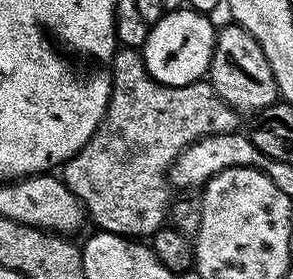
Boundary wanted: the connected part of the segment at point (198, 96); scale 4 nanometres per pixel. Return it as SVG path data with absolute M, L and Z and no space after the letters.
M118 49L111 63L111 77L113 87L105 114L91 140L87 140L85 147L64 163L63 181L67 189L83 203L86 215L94 222L94 227L107 233L141 240L166 225L171 209L169 170L173 161L201 138L212 134L234 133L238 129L238 115L233 112L217 114L217 106L222 105L222 100L208 80L192 82L186 86L168 86L157 82L147 72L144 57L139 56L135 50Z

